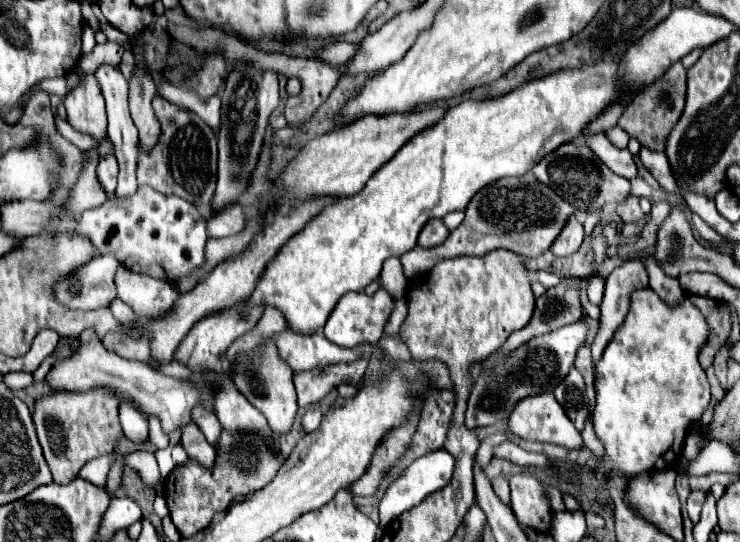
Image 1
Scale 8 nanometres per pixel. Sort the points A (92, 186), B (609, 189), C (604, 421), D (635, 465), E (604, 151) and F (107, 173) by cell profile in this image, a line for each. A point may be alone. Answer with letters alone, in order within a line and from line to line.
A
B
C D
E
F

